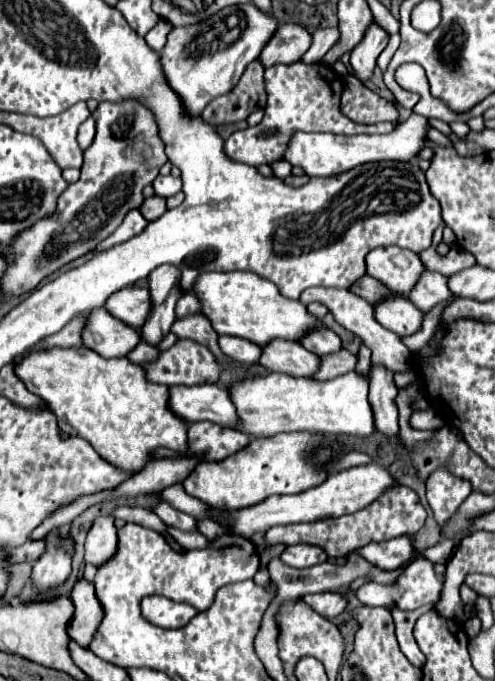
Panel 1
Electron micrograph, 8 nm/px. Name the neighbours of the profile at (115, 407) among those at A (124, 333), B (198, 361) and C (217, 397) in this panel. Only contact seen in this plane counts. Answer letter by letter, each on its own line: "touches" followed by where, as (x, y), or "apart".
A: touches (101, 354)
B: touches (152, 380)
C: touches (173, 410)

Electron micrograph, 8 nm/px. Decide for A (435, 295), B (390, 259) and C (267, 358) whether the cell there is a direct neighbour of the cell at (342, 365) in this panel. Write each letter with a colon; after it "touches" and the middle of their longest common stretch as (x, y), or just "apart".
A: apart
B: apart
C: touches (319, 367)

